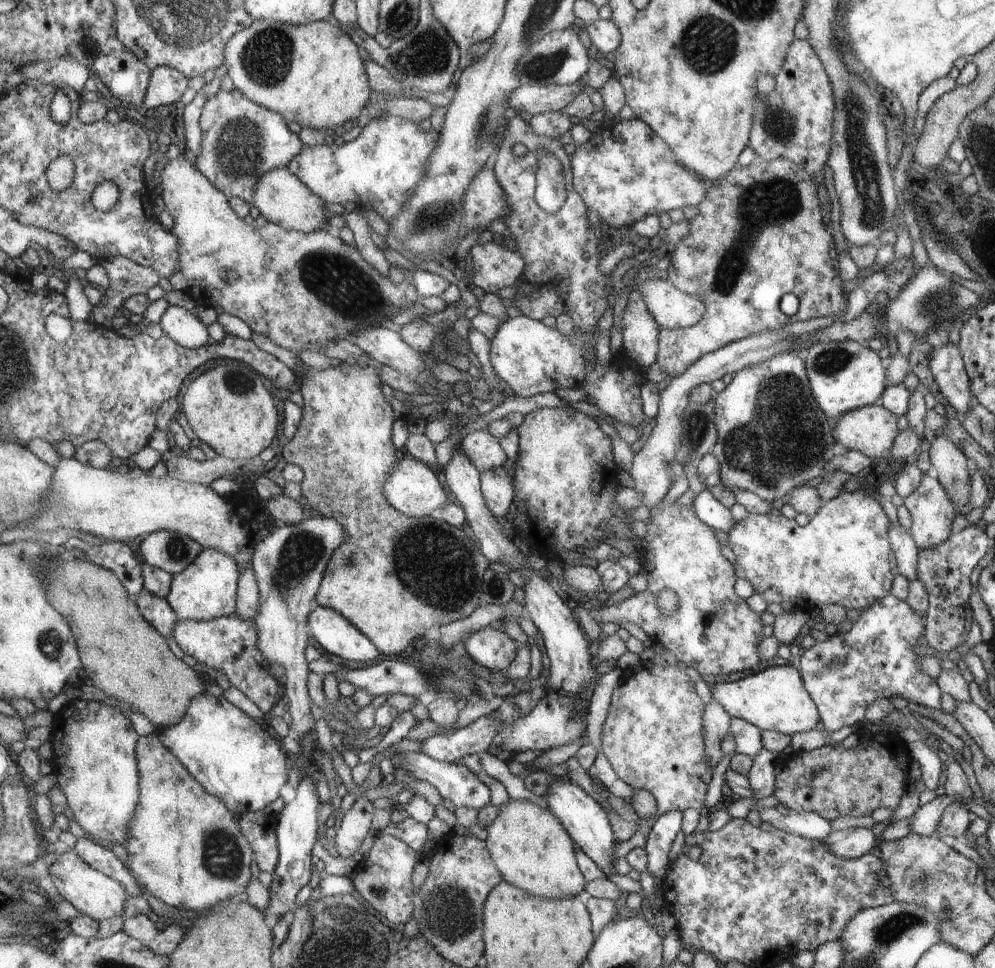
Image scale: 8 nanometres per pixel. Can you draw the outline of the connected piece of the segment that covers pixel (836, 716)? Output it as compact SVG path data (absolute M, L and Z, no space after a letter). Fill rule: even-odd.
M890 593L879 603L863 610L860 618L852 623L850 631L837 632L834 636L828 635L828 639L824 642L818 641L812 648L806 649L800 656L800 664L798 664L800 672L803 673L803 682L819 705L820 716L823 717L823 724L828 732L836 732L852 724L865 722L866 708L874 700L882 700L882 698L891 699L900 696L911 705L916 703L945 712L940 704L942 689L939 683L920 670L918 666L920 658L912 652L918 640L924 636L924 618L907 603L907 600L900 600Z

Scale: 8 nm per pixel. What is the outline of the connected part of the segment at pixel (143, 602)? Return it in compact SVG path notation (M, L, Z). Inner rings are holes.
M142 592L136 600L140 612L164 636L172 636L178 617L175 609L168 604L166 599L160 598L151 592Z

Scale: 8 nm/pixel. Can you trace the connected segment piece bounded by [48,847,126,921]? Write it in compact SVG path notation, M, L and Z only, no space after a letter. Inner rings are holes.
M65 847L60 856L56 858L56 862L49 868L51 876L59 896L66 898L72 906L81 914L88 915L94 920L110 920L116 918L122 908L124 908L124 900L126 900L125 888L122 888L116 880L94 870L92 866L88 866L86 862L76 854L75 849Z

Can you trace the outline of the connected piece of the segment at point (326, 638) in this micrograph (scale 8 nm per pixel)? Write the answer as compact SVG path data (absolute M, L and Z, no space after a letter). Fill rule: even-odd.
M315 606L308 616L311 637L328 654L348 662L372 662L378 658L375 643L334 608Z

